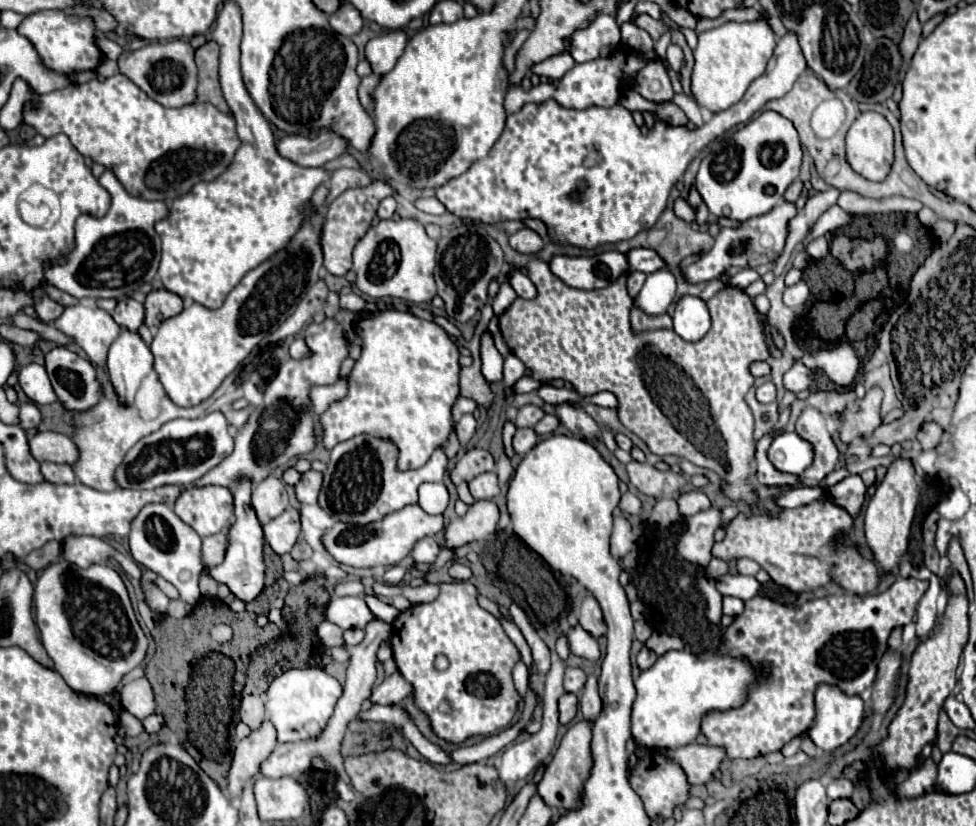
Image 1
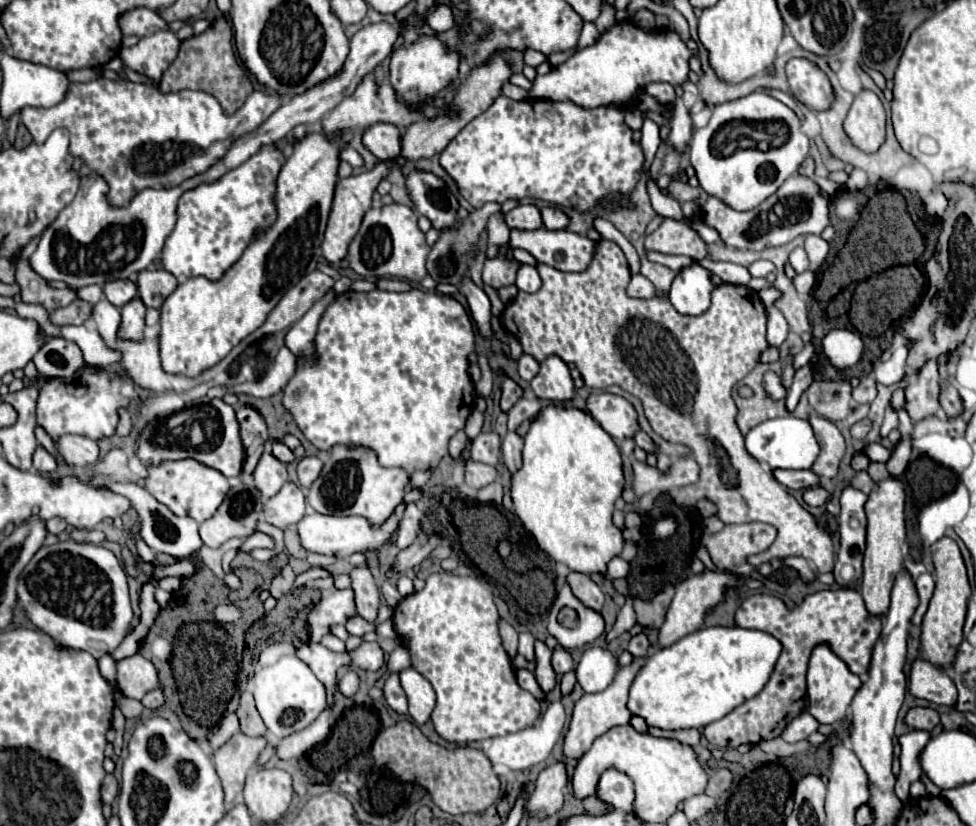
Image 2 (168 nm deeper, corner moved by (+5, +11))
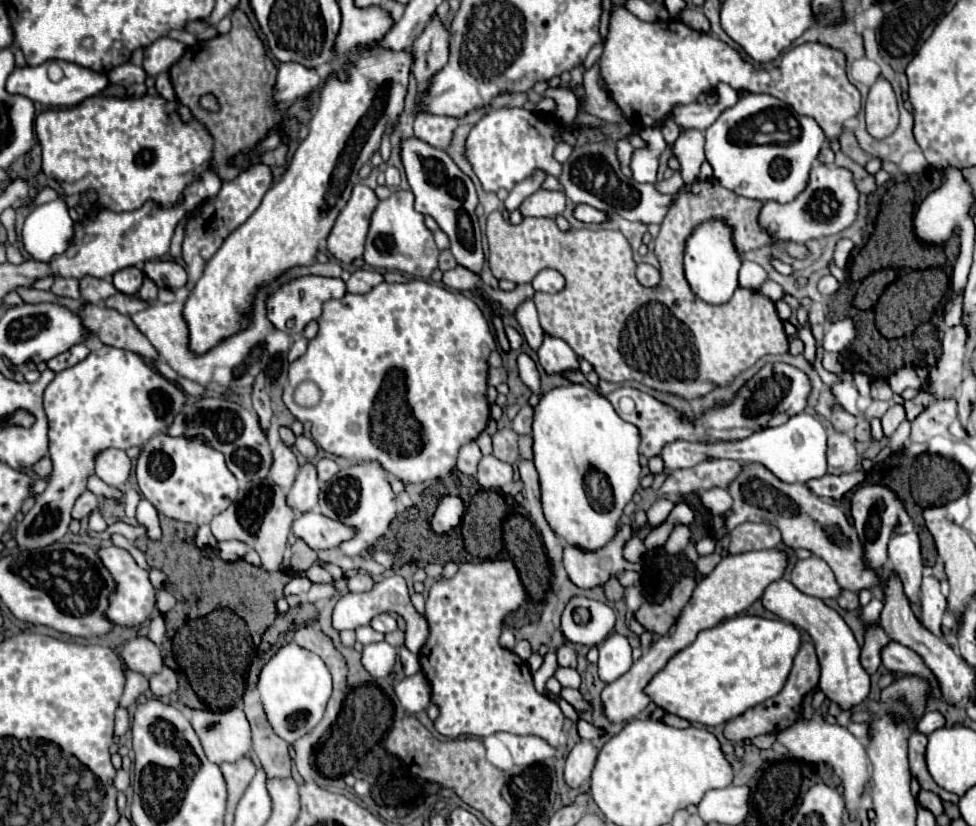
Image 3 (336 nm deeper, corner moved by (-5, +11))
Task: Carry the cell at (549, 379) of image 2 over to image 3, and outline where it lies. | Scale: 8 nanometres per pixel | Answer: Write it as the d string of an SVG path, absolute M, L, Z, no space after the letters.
M544 335L544 343L538 349L538 359L548 375L566 373L566 371L580 371L576 353L570 349L568 343L564 343L558 337Z

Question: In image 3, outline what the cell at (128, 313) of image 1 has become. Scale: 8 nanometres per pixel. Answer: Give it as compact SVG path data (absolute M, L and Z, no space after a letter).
M128 267L114 273L114 287L124 295L136 295L142 281L144 281L144 273L136 267Z

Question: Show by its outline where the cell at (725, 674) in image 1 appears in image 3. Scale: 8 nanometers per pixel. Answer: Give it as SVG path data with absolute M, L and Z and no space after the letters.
M740 615L718 623L712 629L700 631L696 641L686 649L678 651L664 669L660 669L652 681L646 685L644 693L652 699L652 703L666 713L678 715L690 723L702 723L706 727L722 725L746 709L774 697L782 687L790 673L792 659L800 647L800 633L792 623L778 619L764 619L754 615Z

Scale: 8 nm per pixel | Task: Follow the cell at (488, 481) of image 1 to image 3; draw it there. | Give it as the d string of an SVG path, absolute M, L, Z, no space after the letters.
M492 455L482 457L480 465L478 465L478 483L482 489L492 489L492 491L500 491L504 485L508 485L514 477L514 469L512 465L498 461Z

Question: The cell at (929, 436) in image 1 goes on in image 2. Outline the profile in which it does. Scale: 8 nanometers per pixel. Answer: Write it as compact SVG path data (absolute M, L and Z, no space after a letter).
M928 359L920 369L916 379L906 387L906 411L912 421L920 421L928 415L934 415L940 409L938 397L942 391L938 375L938 361Z

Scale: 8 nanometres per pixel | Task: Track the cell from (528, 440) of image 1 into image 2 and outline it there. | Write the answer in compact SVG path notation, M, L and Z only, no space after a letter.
M508 433L502 439L502 459L510 473L516 473L522 467L522 437L518 433Z

